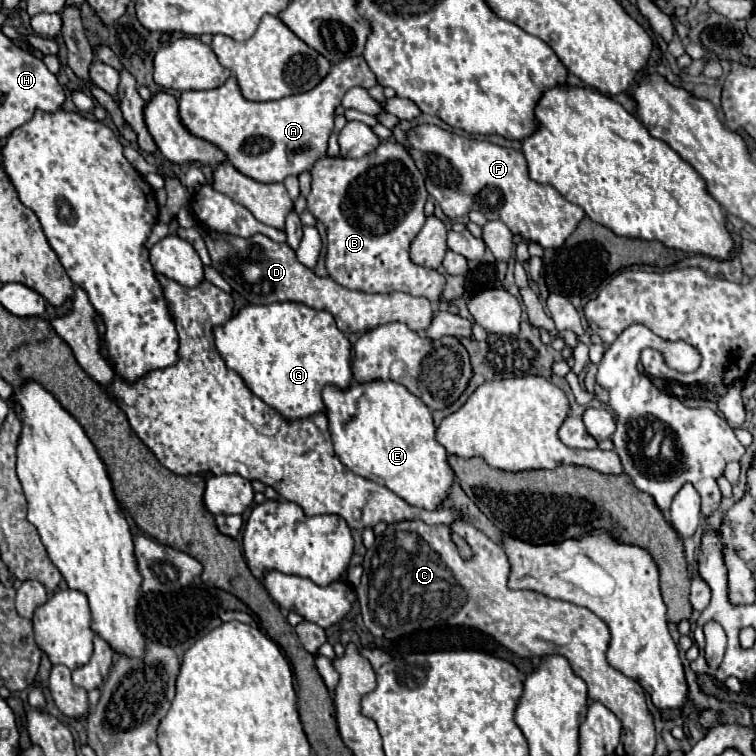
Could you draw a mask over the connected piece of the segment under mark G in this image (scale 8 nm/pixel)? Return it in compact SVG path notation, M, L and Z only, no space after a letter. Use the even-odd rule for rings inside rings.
M275 302L267 306L247 304L235 316L231 316L229 322L225 322L223 326L215 326L213 336L215 336L215 346L223 356L225 364L245 380L245 384L251 388L255 396L259 396L265 404L275 408L287 420L307 418L315 412L321 412L325 408L321 400L321 390L325 384L335 384L339 388L349 388L351 384L351 364L349 364L351 344L343 336L343 332L339 332L329 312L313 310L305 304L295 304L295 302L283 302L283 304Z

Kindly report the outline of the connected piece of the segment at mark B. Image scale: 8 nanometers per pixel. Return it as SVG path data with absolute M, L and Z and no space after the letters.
M385 142L379 144L375 152L357 160L325 156L315 162L311 176L313 184L307 196L307 208L327 228L325 268L329 276L349 290L401 290L411 296L425 296L437 304L445 286L445 276L421 268L409 258L409 242L427 220L423 214L427 190L407 150L397 142Z

